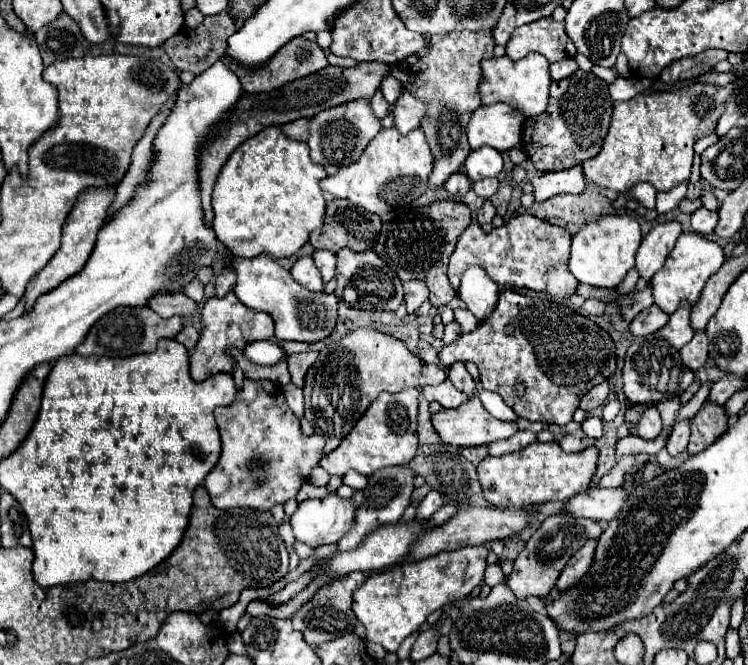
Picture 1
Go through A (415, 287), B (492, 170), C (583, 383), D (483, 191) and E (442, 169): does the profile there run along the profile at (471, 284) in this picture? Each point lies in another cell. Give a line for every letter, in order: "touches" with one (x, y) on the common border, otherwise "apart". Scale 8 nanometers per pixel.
A: apart
B: apart
C: touches (493, 308)
D: apart
E: apart

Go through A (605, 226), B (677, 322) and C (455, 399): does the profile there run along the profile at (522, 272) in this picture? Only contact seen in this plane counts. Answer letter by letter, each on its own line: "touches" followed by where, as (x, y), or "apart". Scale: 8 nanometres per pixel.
A: touches (567, 264)
B: apart
C: apart

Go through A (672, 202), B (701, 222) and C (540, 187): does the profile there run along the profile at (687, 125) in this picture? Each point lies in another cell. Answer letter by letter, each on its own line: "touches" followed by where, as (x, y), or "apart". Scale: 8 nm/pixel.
A: touches (673, 188)
B: apart
C: touches (583, 174)

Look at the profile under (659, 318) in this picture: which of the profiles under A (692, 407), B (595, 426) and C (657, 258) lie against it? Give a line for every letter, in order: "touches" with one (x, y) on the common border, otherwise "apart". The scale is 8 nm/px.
A: apart
B: apart
C: apart

